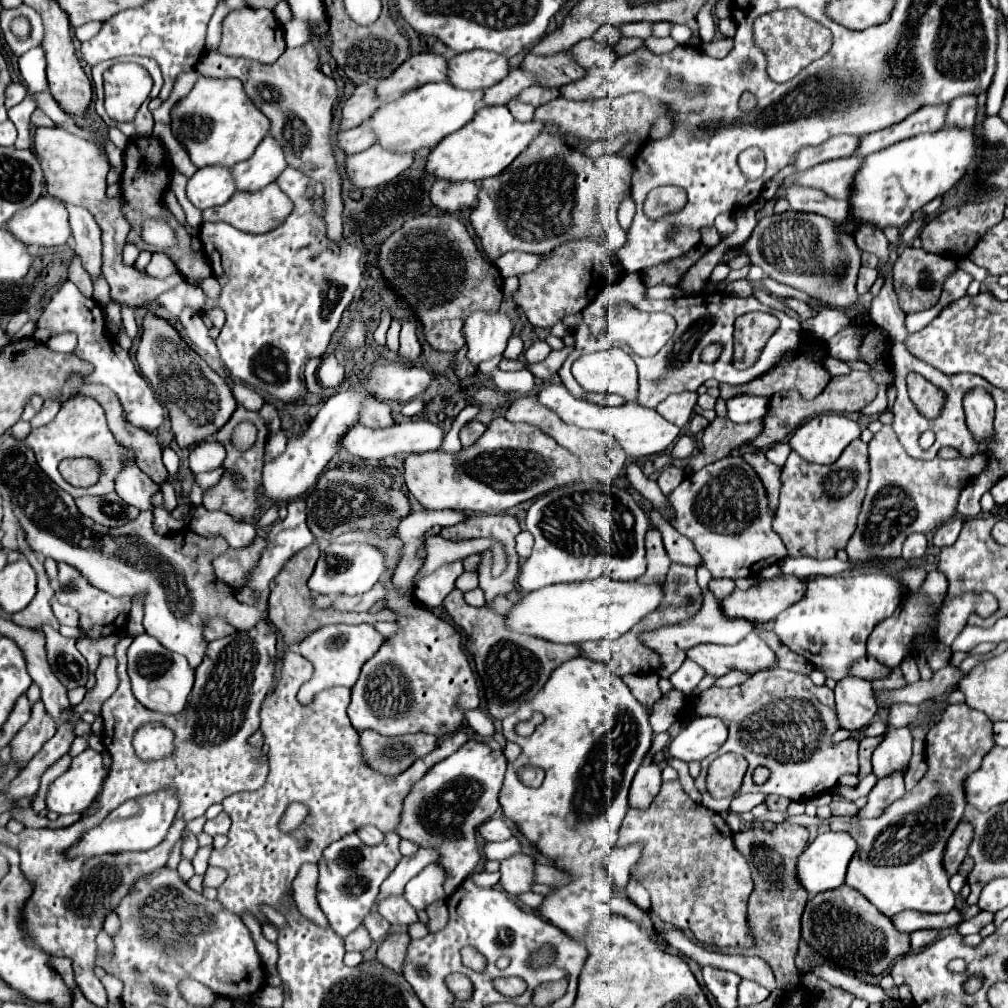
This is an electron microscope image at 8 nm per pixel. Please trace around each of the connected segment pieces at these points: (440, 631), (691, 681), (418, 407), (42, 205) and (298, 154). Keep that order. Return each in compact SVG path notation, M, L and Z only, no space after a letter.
M389 572L381 576L381 582L387 586L385 606L401 614L401 630L387 638L379 652L363 664L357 684L351 688L353 694L347 708L351 724L359 732L375 730L383 736L413 732L445 736L455 732L463 722L463 714L471 708L479 708L481 702L477 678L461 646L461 634L451 624L425 610L413 596L399 596Z
M685 660L683 666L671 674L669 682L677 684L677 690L693 690L703 676L705 672L693 660Z
M415 398L415 400L411 400L411 402L401 406L401 414L403 416L415 416L415 414L419 414L423 410L423 406L425 406L423 398Z
M45 194L29 208L19 210L7 222L7 230L25 244L63 246L71 238L69 212L61 200Z
M311 44L287 48L275 64L261 64L247 58L231 58L219 52L207 52L201 58L197 70L211 78L239 78L243 82L251 102L271 120L269 136L273 136L283 146L289 166L305 172L315 182L325 184L327 208L323 218L327 222L327 236L331 240L343 240L341 174L337 170L337 160L331 146L333 104L339 96L339 90L335 80L321 72L319 50Z

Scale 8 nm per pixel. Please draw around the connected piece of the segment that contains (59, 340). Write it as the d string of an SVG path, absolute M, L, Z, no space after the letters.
M63 332L57 336L51 336L47 340L47 346L55 352L75 352L77 348L77 336L73 332Z

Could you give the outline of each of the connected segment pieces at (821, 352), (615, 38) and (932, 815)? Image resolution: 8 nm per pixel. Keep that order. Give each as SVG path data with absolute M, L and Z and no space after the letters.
M803 336L803 342L799 344L799 348L795 352L791 352L787 358L781 360L781 364L775 364L775 368L767 370L763 376L757 376L755 380L747 382L747 384L739 384L739 386L731 386L731 384L721 384L721 396L723 400L731 400L735 396L741 394L751 394L751 396L763 396L763 398L771 398L775 392L783 392L783 390L797 390L801 392L803 400L813 400L815 396L819 396L823 392L823 388L831 382L831 374L827 372L827 368L823 368L823 358L827 356L827 346L819 340L815 340L813 336Z
M603 24L593 36L591 36L593 40L597 40L597 42L603 42L603 44L607 44L607 46L617 46L619 44L619 40L623 38L623 34L621 34L621 30L619 30L619 26L611 26L611 24Z
M967 704L947 706L941 720L933 724L927 734L927 742L925 742L927 772L915 784L915 788L907 792L903 798L899 798L895 804L891 804L889 812L883 812L881 816L871 820L845 824L845 830L859 844L859 856L853 856L847 868L845 884L859 890L885 916L893 916L901 910L917 910L925 914L941 914L953 910L955 894L949 888L949 876L943 868L943 852L947 848L947 840L951 838L951 832L961 822L967 806L963 780L971 772L979 770L979 762L983 762L983 756L989 752L989 748L995 748L991 720L983 712L973 710Z

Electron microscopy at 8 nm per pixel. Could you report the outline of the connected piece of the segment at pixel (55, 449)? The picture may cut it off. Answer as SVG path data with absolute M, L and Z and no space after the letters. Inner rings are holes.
M73 398L73 400L67 400L59 414L55 416L55 420L47 426L41 426L41 428L33 428L31 434L25 438L27 446L31 446L35 450L35 456L37 456L37 464L41 466L41 470L55 482L59 484L59 488L63 488L65 492L69 492L73 498L77 496L85 496L85 494L107 494L111 490L115 490L115 476L123 470L123 462L127 460L135 460L135 452L131 452L129 448L121 446L113 432L109 430L107 426L107 418L105 418L105 410L99 406L99 402L95 402L93 398ZM75 456L89 456L93 460L99 460L103 466L105 466L105 474L103 478L91 486L91 488L73 488L71 484L67 484L59 470L57 470L57 464L63 460L63 458L75 458Z

